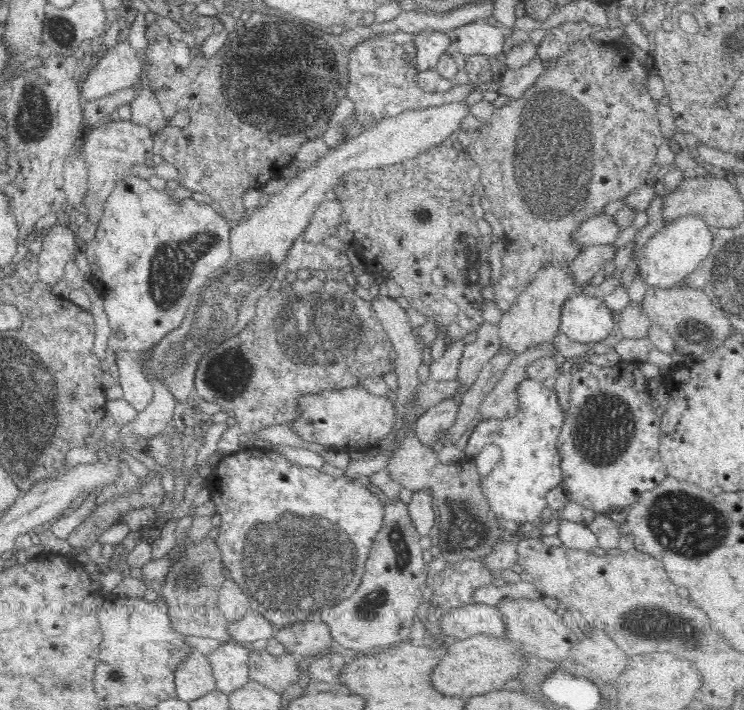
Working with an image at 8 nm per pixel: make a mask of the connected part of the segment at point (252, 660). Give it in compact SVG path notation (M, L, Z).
M266 650L249 651L248 673L250 681L270 687L276 693L284 694L300 678L298 657L289 652L272 656Z

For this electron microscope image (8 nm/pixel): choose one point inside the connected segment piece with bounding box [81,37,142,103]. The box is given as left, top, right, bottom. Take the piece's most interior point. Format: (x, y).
(118, 67)

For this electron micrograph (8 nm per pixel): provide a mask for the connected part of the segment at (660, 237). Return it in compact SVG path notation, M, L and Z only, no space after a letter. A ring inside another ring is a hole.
M691 215L677 218L665 225L646 242L638 256L638 274L650 286L674 286L684 280L713 250L714 232L701 216Z

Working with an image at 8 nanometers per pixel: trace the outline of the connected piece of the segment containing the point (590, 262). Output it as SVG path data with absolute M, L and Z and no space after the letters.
M613 244L581 247L580 253L568 267L572 277L574 277L575 286L579 288L579 286L586 284L601 269L598 268L598 270L594 272L594 258L596 258L596 256L602 256L602 254L604 254L604 258L612 258L614 252L619 251L613 247Z

